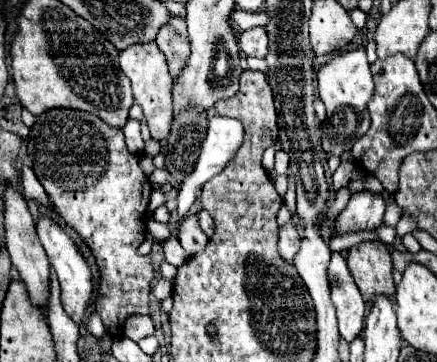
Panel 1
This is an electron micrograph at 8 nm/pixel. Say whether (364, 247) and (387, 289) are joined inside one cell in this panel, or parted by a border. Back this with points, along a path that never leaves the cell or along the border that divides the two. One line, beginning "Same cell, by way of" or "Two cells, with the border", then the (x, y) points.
Same cell, by way of (373, 257)

